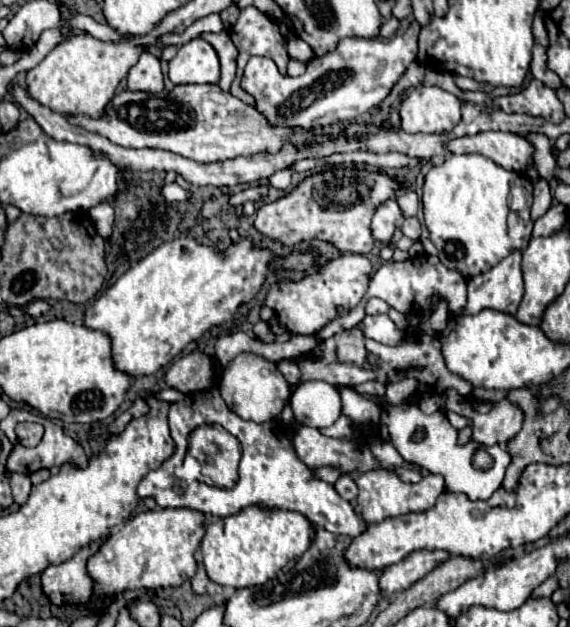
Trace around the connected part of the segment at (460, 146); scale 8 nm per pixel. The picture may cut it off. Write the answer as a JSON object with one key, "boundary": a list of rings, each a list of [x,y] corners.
{"boundary":[[[486,131],[446,141],[448,153],[480,153],[508,171],[524,171],[532,161],[532,145],[514,133]]]}

